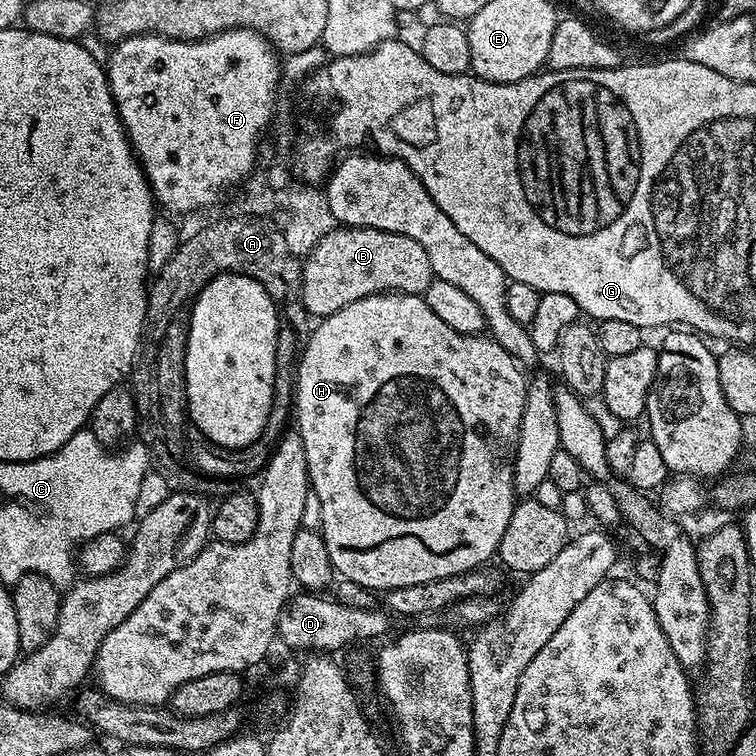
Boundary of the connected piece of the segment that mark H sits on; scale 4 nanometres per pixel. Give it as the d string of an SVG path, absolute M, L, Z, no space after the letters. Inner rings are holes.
M380 292L377 296L358 298L358 302L342 306L342 310L323 317L317 324L320 325L313 330L308 345L305 348L303 345L302 355L294 368L294 424L306 450L310 491L318 496L322 506L319 533L324 537L333 569L362 587L387 590L463 576L487 565L484 563L499 553L502 534L506 534L506 522L510 522L510 514L518 503L512 481L512 463L529 386L529 381L520 373L521 365L487 334L463 336L458 330L450 330L450 326L426 306L423 295Z

